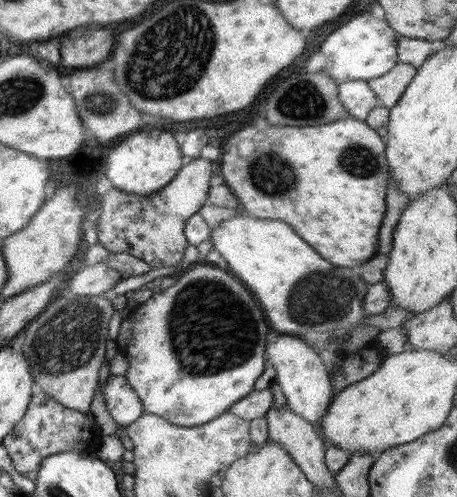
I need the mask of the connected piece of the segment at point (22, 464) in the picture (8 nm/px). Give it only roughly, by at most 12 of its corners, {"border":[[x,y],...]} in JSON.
{"border":[[49,394],[28,408],[2,441],[14,468],[37,472],[44,457],[96,456],[92,413]]}

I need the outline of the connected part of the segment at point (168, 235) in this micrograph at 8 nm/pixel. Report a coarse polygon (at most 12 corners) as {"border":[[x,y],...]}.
{"border":[[198,157],[149,195],[103,195],[98,243],[178,264],[216,164]]}

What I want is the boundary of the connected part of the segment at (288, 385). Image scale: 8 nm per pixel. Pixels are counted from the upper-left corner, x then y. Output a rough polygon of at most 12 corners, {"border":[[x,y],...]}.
{"border":[[277,334],[265,354],[292,412],[318,430],[336,393],[319,354]]}

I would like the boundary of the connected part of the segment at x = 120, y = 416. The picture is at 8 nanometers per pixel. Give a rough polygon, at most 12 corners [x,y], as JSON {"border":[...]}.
{"border":[[112,375],[101,392],[120,425],[145,413],[125,377]]}

